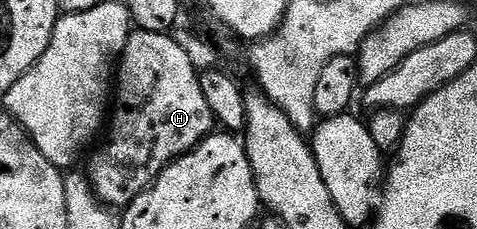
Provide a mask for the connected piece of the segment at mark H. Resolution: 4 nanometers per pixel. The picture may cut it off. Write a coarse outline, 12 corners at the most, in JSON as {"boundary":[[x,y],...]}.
{"boundary":[[136,29],[85,177],[125,208],[216,133],[200,71]]}

